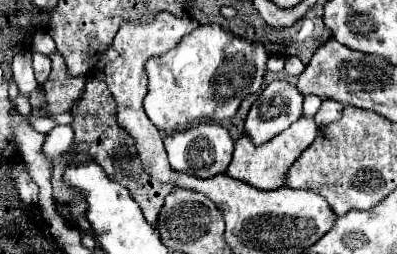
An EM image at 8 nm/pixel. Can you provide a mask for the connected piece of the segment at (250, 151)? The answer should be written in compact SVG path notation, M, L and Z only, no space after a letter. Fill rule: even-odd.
M301 117L289 129L285 129L283 133L279 133L277 137L273 137L271 141L267 141L263 145L253 145L249 135L241 135L235 141L233 161L229 163L225 173L229 177L239 179L239 181L243 181L243 183L247 183L251 187L261 189L261 191L273 191L273 189L285 187L285 175L287 175L289 167L313 143L315 135L317 135L317 125L315 125L315 121L311 117Z

